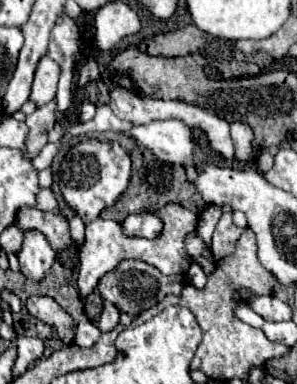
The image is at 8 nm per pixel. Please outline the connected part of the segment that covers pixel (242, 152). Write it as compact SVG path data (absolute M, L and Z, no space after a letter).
M236 120L230 124L230 132L232 132L232 140L234 140L234 146L236 146L236 158L238 160L250 160L252 158L252 148L250 148L250 142L252 142L252 128L242 122L242 120Z

